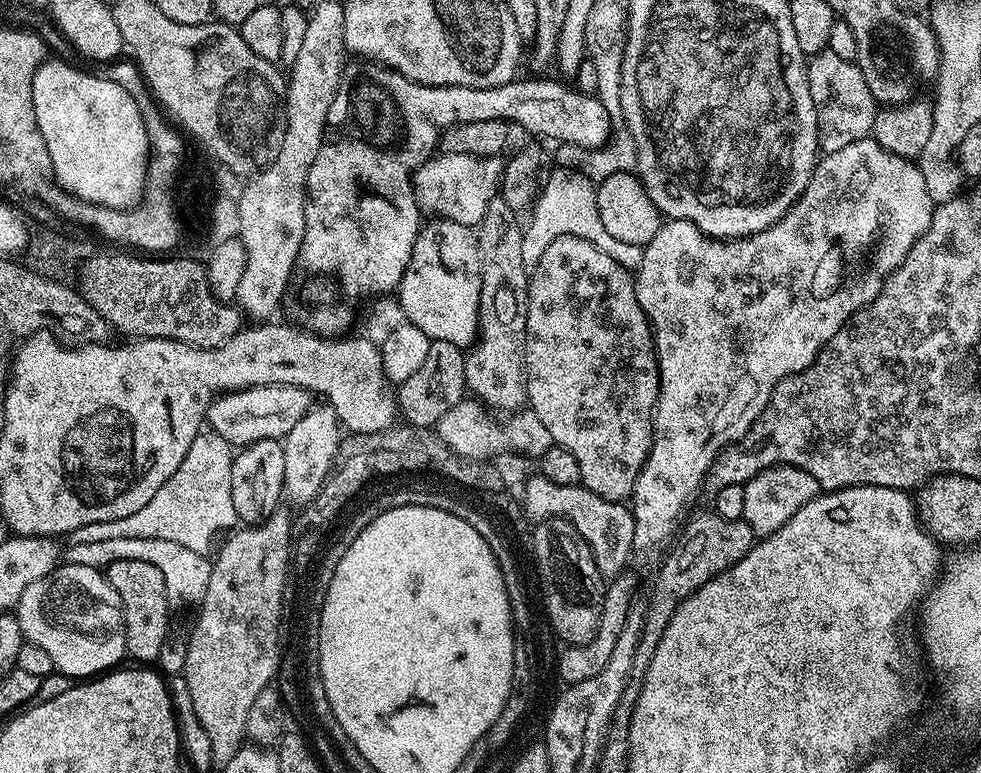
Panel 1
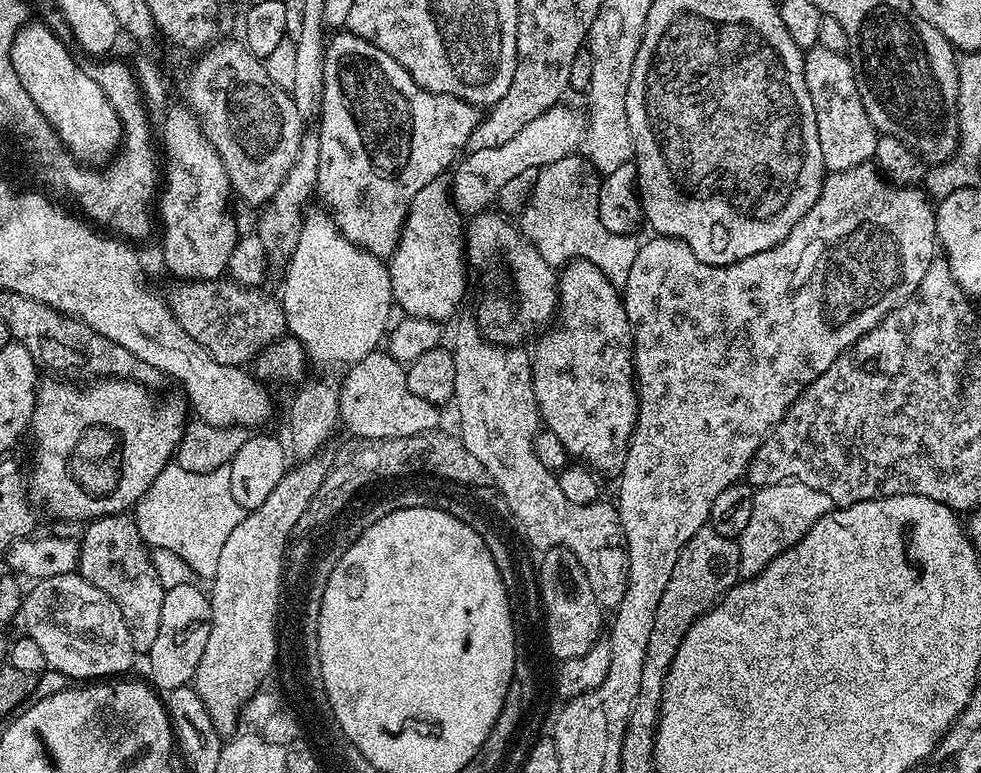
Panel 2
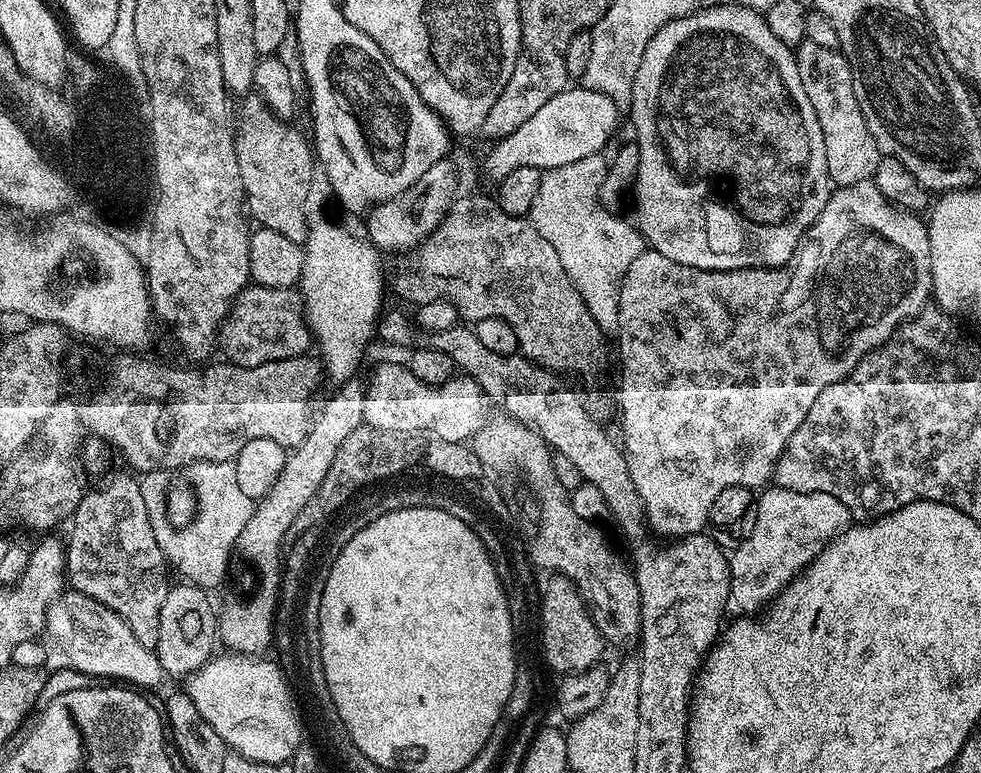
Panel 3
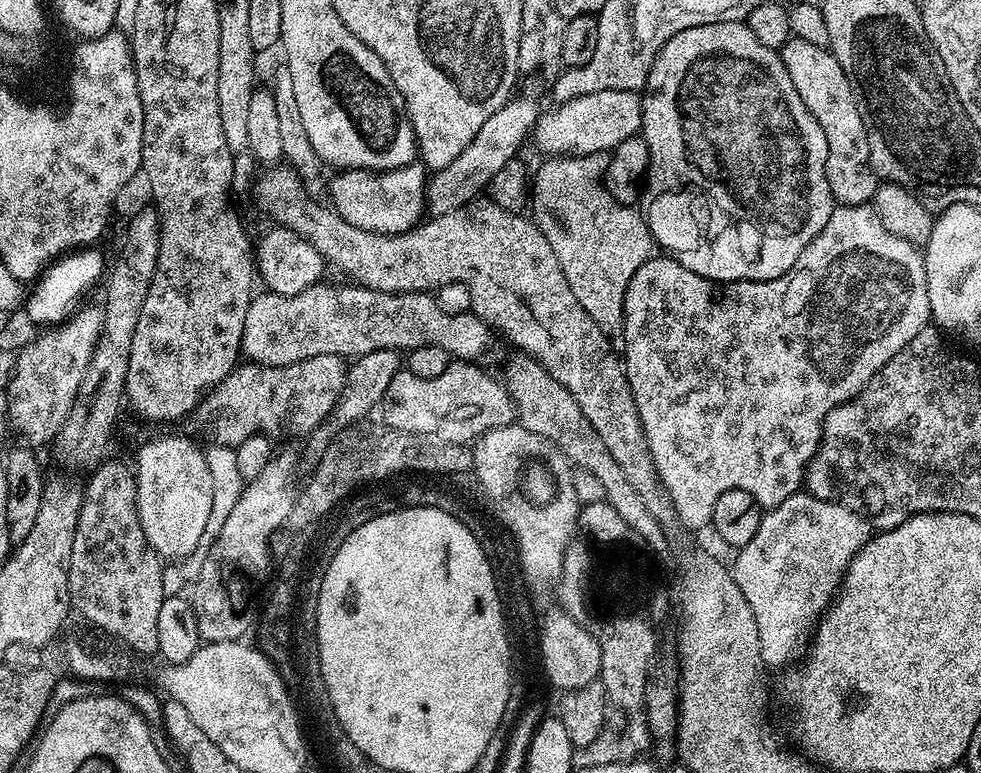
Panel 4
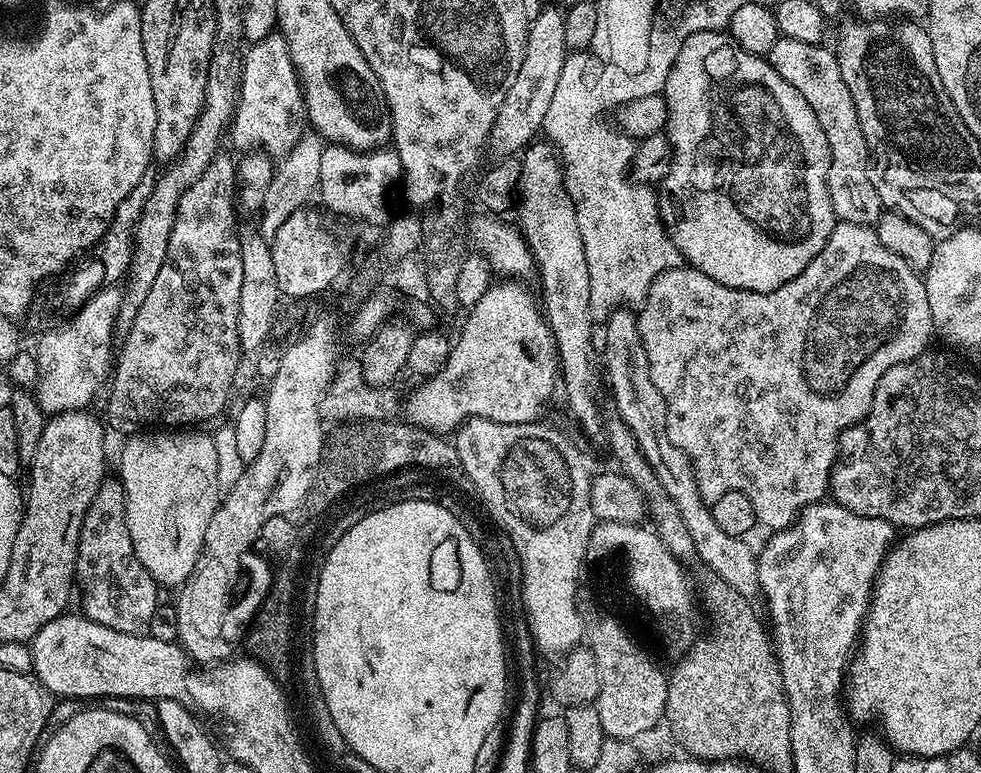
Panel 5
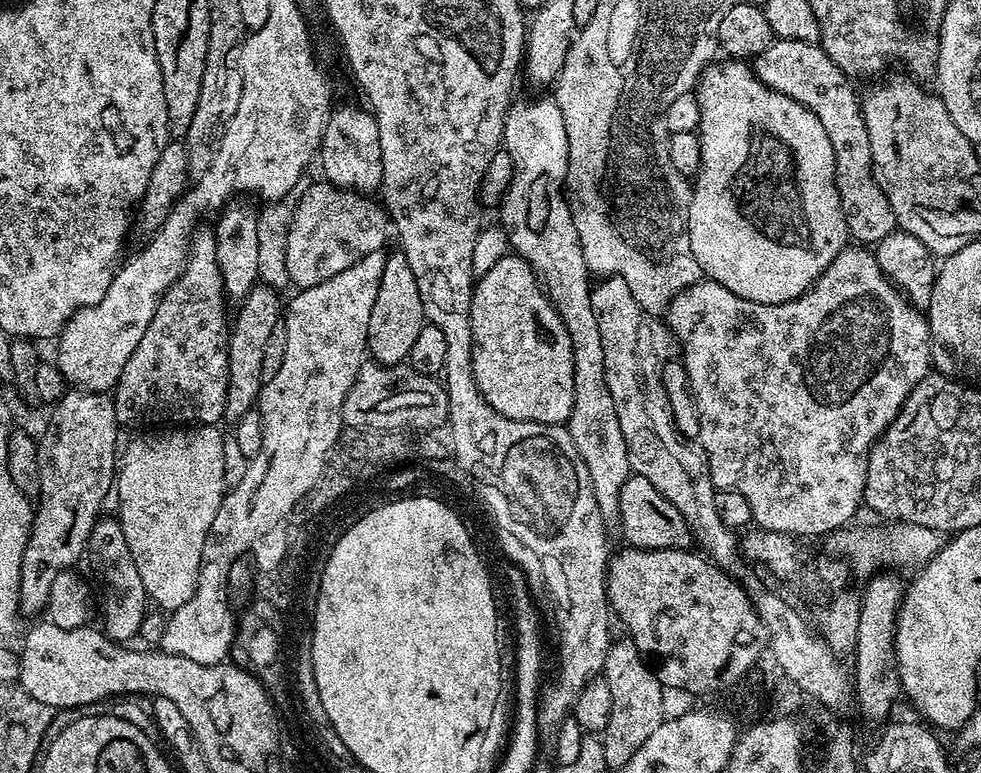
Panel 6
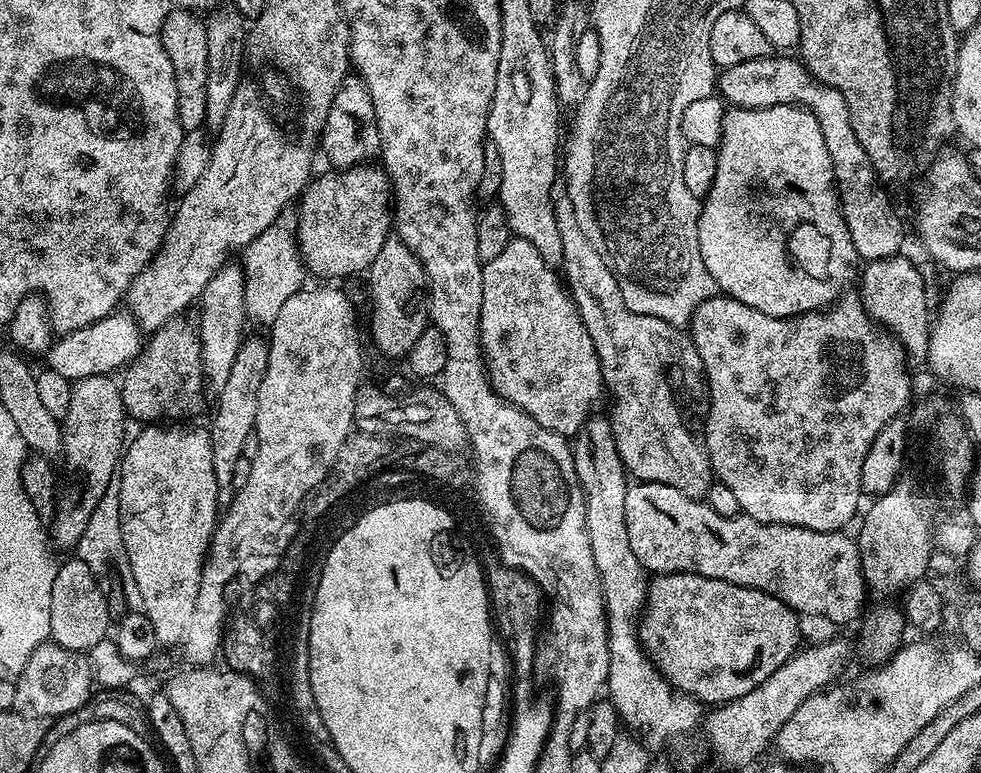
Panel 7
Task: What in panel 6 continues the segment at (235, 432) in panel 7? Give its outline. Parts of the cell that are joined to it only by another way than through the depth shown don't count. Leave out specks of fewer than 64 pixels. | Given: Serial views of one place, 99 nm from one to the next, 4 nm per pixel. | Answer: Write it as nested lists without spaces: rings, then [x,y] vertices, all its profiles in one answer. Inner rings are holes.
[[[257,284],[249,291],[239,305],[238,316],[232,322],[228,341],[228,380],[224,420],[235,424],[243,414],[251,411],[259,399],[263,388],[264,360],[266,348],[279,327],[282,316],[282,302],[278,300],[279,293],[265,284]]]

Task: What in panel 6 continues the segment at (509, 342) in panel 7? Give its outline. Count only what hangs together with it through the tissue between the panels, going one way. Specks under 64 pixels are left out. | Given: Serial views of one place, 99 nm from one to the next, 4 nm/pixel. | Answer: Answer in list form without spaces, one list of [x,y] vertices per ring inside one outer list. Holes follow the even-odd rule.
[[[515,254],[494,262],[494,267],[475,281],[470,322],[472,374],[490,407],[506,418],[567,425],[574,406],[574,350],[570,346],[570,334],[555,306],[548,301],[536,271]]]

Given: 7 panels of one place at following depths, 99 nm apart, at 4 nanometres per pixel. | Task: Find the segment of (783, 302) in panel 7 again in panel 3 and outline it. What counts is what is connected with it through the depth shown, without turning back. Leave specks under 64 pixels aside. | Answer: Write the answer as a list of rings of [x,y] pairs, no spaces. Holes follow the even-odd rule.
[[[716,4],[713,8],[700,6],[686,16],[677,16],[675,20],[664,24],[662,30],[658,30],[658,34],[654,34],[654,38],[650,38],[650,42],[642,54],[642,66],[638,66],[638,74],[634,78],[630,99],[632,99],[632,128],[636,131],[634,143],[638,146],[638,174],[634,185],[634,204],[636,200],[637,216],[635,216],[635,219],[638,221],[640,234],[644,237],[647,247],[658,254],[666,254],[666,258],[674,258],[674,262],[678,262],[682,266],[701,268],[702,270],[729,272],[739,268],[781,268],[794,254],[794,250],[798,246],[798,242],[801,236],[804,235],[805,230],[816,221],[818,214],[822,214],[822,210],[826,206],[830,195],[830,181],[826,170],[826,146],[822,138],[822,126],[818,126],[818,118],[814,114],[814,106],[810,106],[810,98],[806,98],[806,90],[802,90],[802,78],[798,74],[795,51],[788,48],[786,42],[781,42],[778,38],[774,38],[767,19],[761,13],[759,16],[754,9],[747,8],[744,4]]]

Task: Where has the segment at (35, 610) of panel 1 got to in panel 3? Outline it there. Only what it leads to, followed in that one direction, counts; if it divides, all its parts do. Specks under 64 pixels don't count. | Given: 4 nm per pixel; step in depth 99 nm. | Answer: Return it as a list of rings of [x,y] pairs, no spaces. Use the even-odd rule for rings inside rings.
[[[65,590],[48,607],[46,632],[56,639],[65,658],[88,676],[117,676],[120,679],[117,681],[127,682],[140,690],[156,688],[160,683],[165,683],[166,677],[155,651],[142,646],[142,642],[130,634],[130,628],[122,622],[122,618],[118,618],[118,614],[80,592]]]

